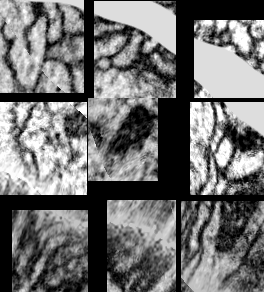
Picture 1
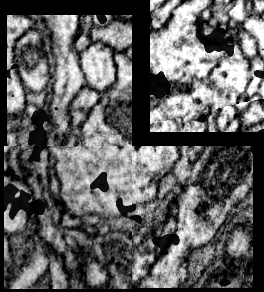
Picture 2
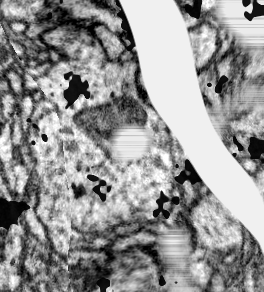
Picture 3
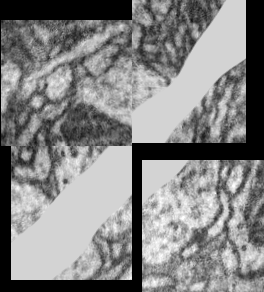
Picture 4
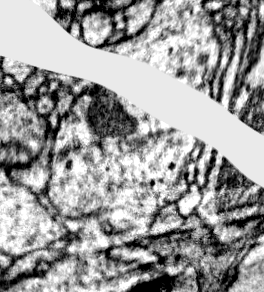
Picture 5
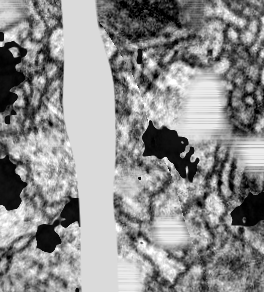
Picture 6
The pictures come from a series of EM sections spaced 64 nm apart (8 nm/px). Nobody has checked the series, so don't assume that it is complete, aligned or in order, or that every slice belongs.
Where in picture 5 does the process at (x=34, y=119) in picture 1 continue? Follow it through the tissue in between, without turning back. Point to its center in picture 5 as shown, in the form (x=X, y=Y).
(x=125, y=150)

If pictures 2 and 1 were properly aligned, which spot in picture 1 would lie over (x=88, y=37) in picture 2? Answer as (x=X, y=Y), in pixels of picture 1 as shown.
(x=42, y=56)

